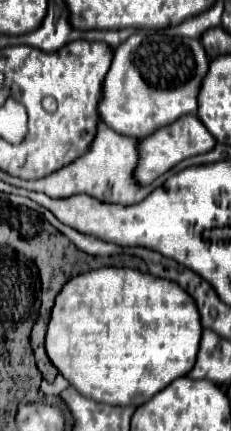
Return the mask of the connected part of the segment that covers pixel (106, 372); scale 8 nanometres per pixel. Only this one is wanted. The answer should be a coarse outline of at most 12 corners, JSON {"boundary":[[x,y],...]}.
{"boundary":[[99,268],[45,350],[79,394],[137,408],[197,358],[175,282]]}

